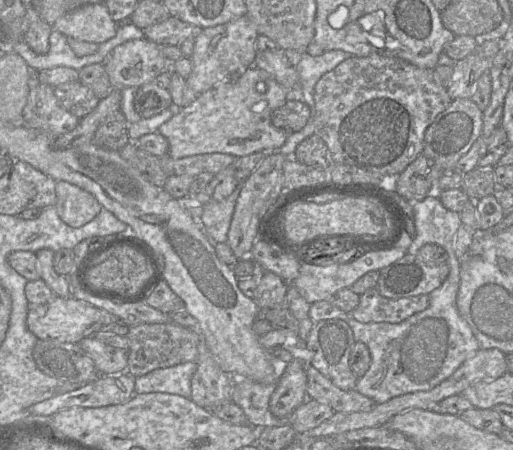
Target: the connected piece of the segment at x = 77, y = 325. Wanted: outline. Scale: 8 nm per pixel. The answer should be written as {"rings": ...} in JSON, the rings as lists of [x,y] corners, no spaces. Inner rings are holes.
{"rings":[[[54,296],[53,300],[46,304],[29,304],[27,314],[28,330],[38,339],[48,341],[79,343],[83,338],[93,336],[102,326],[110,323],[123,321],[118,316],[73,296]]]}

